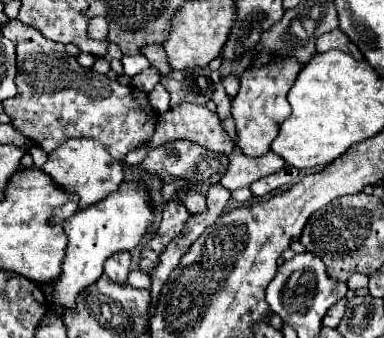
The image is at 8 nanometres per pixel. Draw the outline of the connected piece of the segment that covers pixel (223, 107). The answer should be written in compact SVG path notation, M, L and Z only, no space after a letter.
M219 81L215 83L213 102L216 104L216 114L219 114L221 120L225 120L231 114L231 102L233 102L233 98L225 92Z

